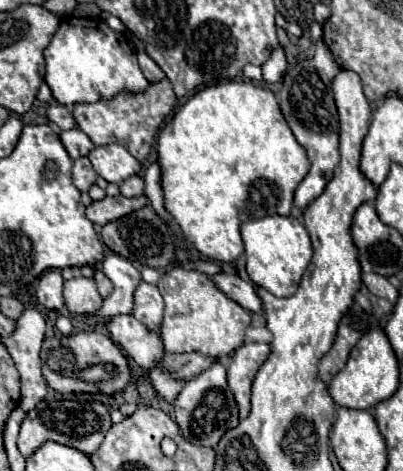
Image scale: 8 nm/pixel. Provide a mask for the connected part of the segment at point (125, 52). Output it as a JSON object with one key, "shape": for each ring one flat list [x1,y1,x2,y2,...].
{"shape":[[66,18,52,42,44,50,46,74,44,82,52,90,52,96,62,106,78,102,98,102,100,98,112,98,122,90,146,90,144,78,134,48,126,38,114,32,102,18]]}

